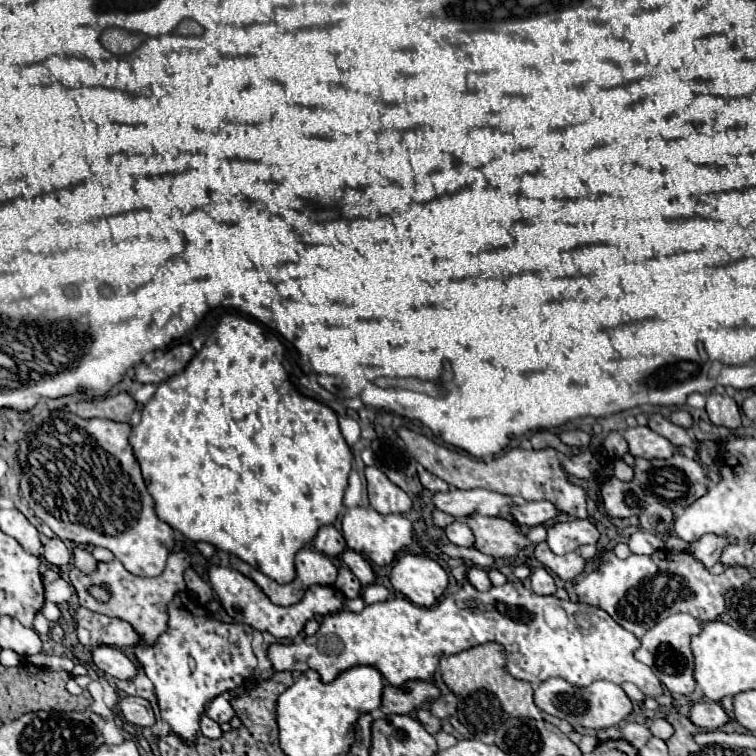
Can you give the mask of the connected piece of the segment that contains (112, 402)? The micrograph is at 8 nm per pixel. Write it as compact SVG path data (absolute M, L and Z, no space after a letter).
M127 392L115 396L105 396L101 400L81 400L77 404L77 414L81 418L109 418L117 422L129 422L129 416L137 408L135 400Z

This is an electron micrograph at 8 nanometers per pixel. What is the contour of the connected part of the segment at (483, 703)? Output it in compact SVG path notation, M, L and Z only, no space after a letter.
M495 642L479 644L459 654L441 658L441 676L447 688L459 698L457 718L471 732L497 730L511 716L543 719L544 713L533 702L533 688L529 682L515 680L505 668L505 650Z

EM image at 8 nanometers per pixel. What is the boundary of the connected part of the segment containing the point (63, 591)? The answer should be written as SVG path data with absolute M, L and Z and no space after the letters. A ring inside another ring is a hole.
M59 578L51 584L45 586L45 598L49 602L55 602L55 604L61 604L61 602L69 602L71 596L73 596L73 586L65 580L65 578Z

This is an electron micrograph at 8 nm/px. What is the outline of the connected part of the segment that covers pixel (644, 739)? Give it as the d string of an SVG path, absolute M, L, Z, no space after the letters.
M625 722L621 726L621 732L623 732L623 738L631 746L635 746L637 750L641 750L649 742L649 738L651 738L651 730L645 724L639 724L639 722Z

